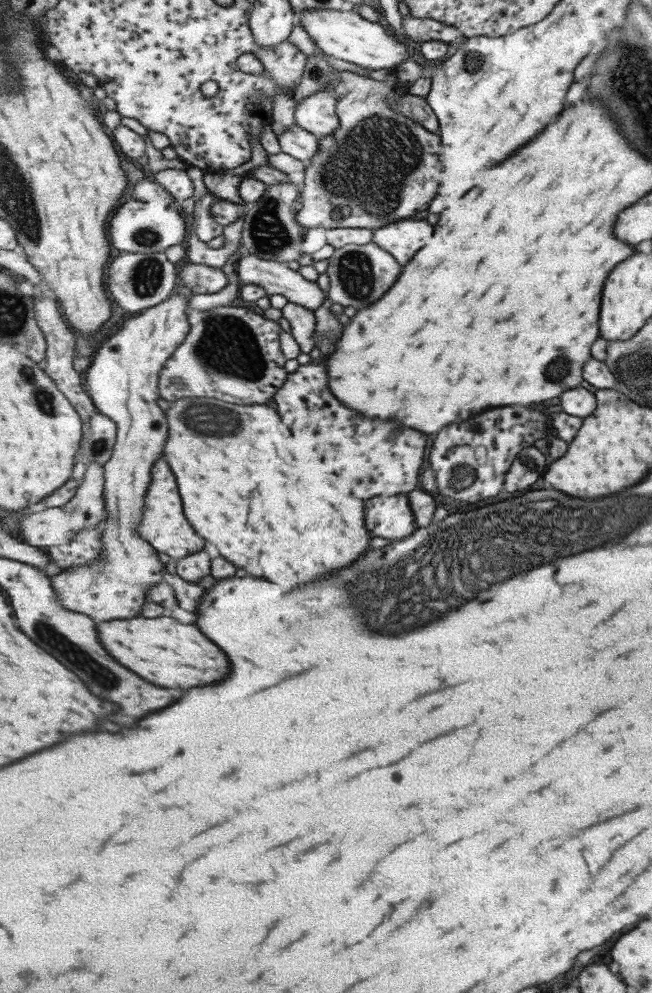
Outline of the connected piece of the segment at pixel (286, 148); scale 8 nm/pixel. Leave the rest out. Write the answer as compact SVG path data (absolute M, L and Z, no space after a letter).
M299 125L290 126L278 139L283 146L282 152L302 161L305 166L321 150L320 138Z

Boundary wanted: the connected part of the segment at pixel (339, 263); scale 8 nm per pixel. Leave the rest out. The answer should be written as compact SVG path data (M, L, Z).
M375 241L367 245L349 244L336 249L329 258L327 274L330 280L329 298L341 306L367 308L377 302L401 276L403 266Z

